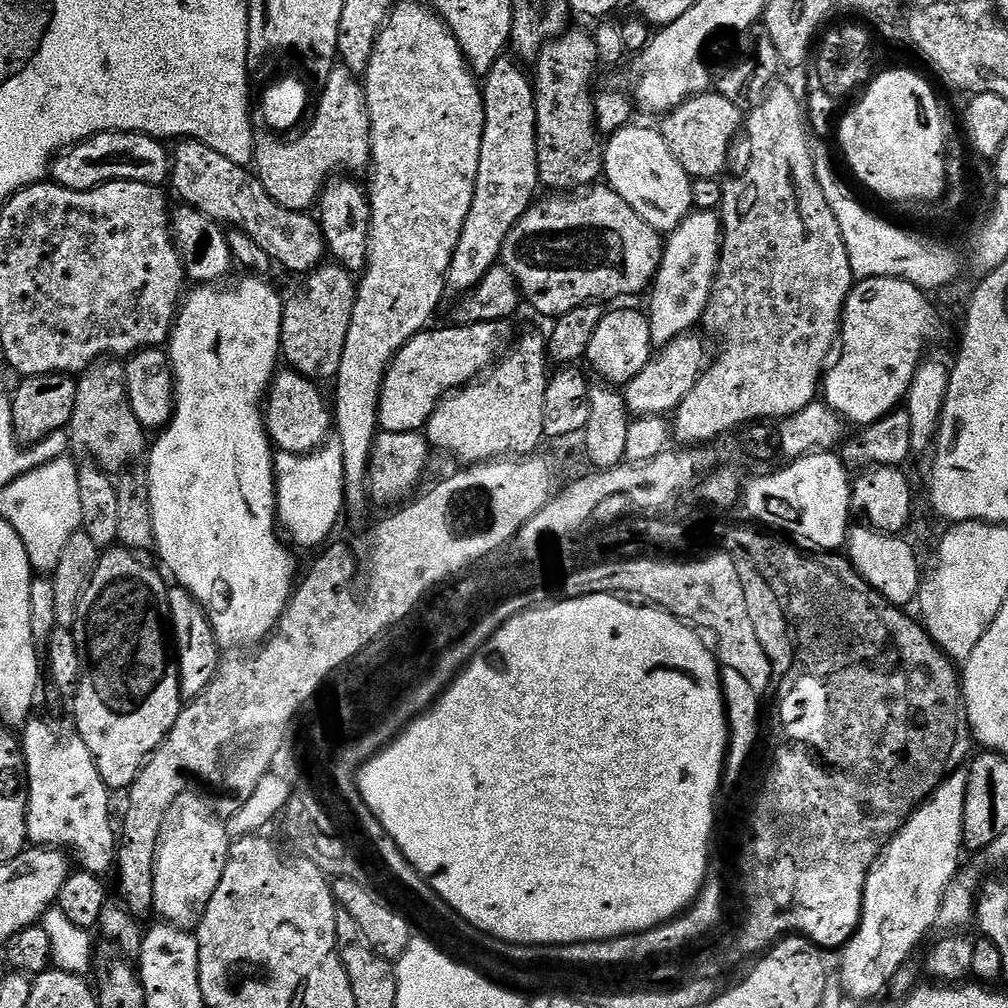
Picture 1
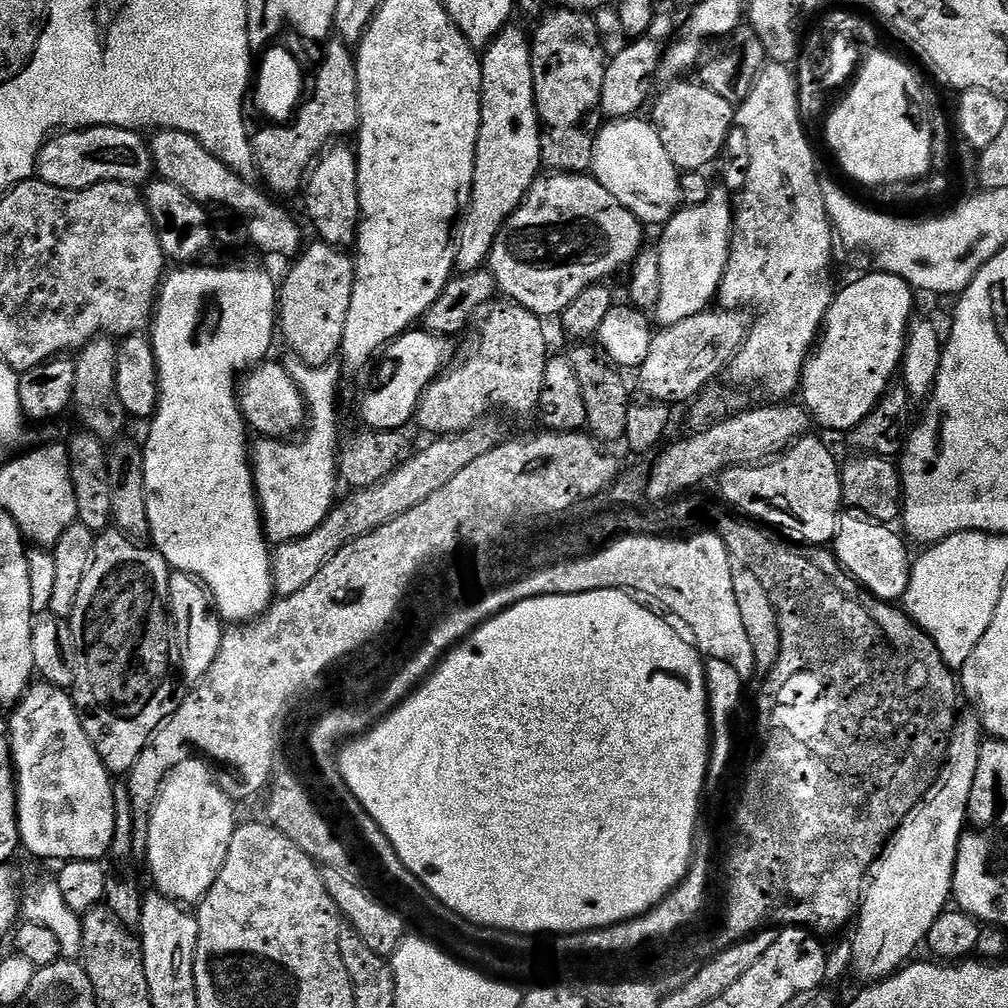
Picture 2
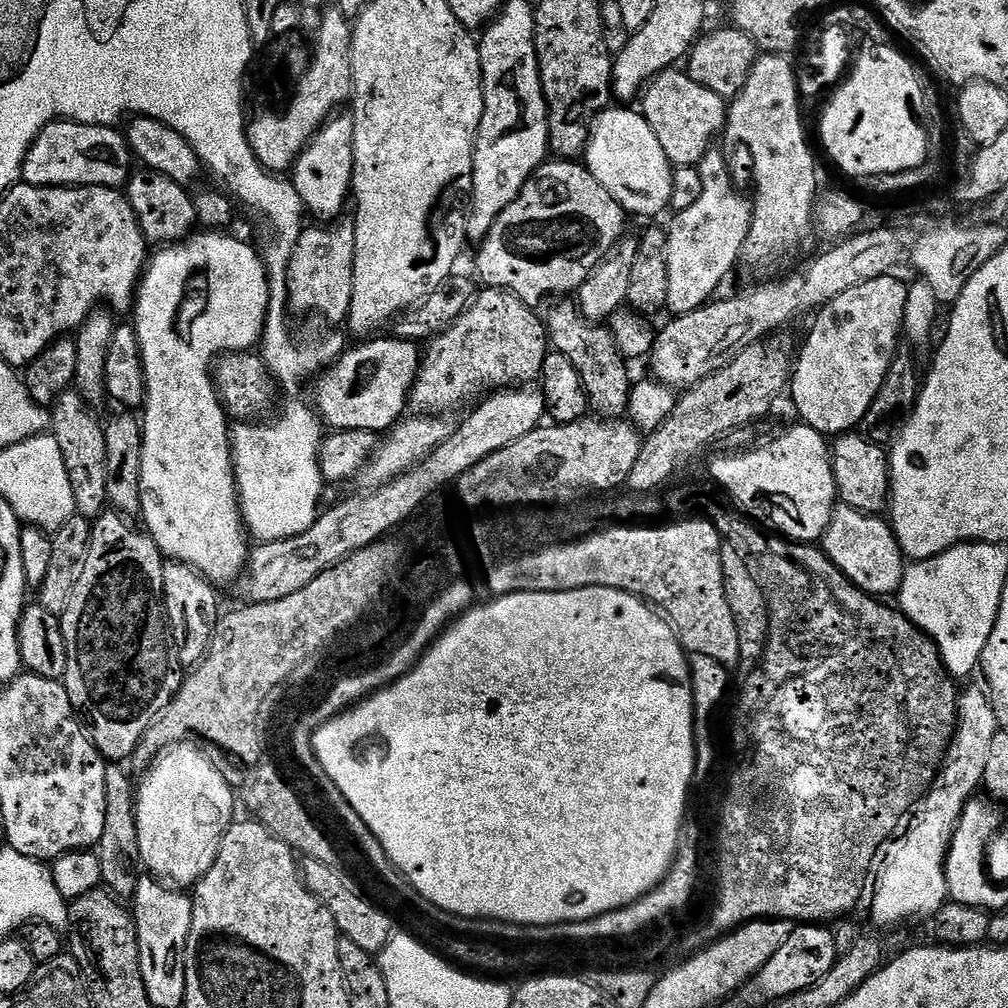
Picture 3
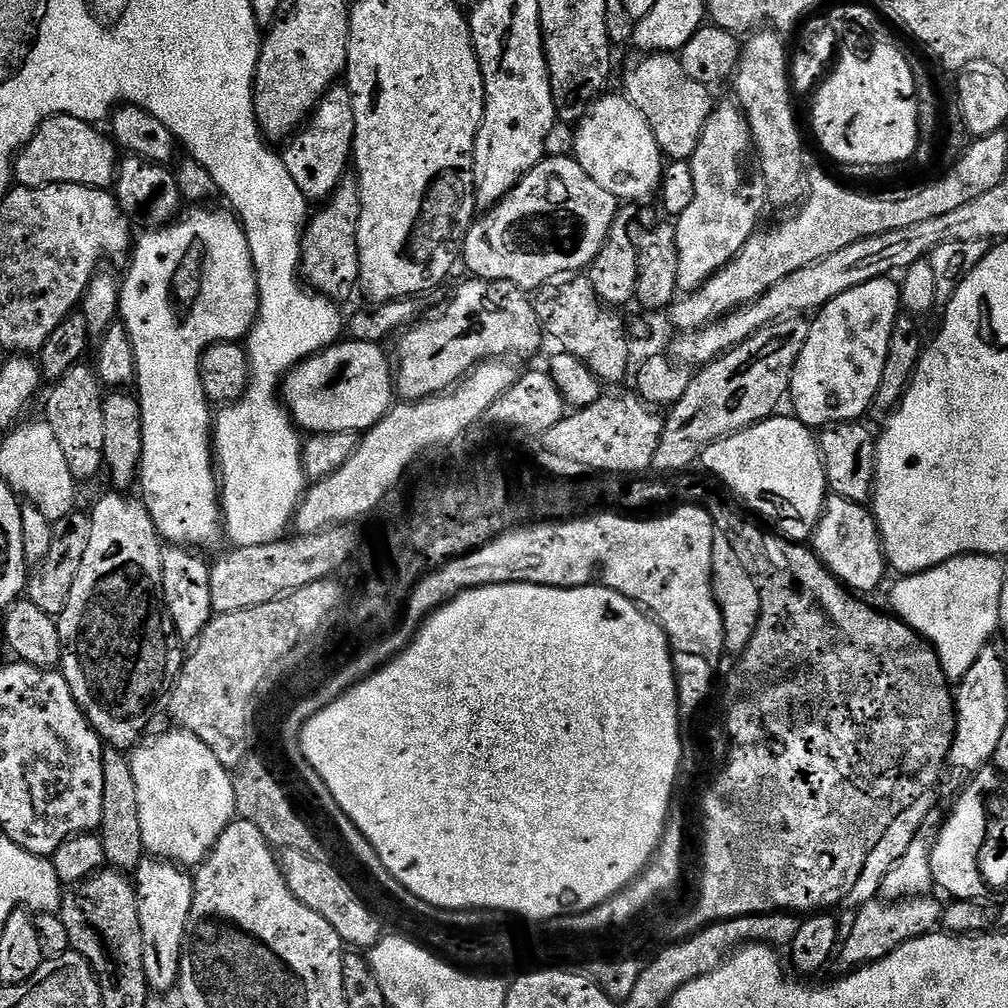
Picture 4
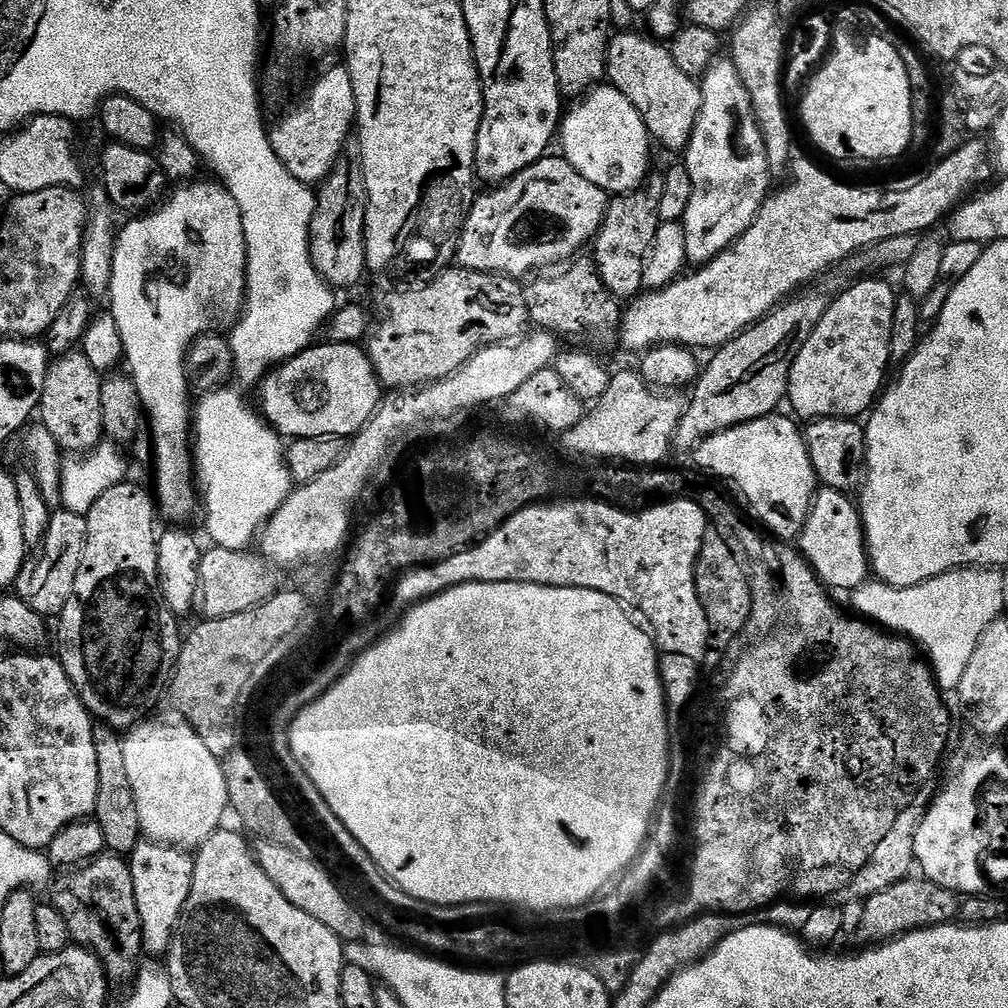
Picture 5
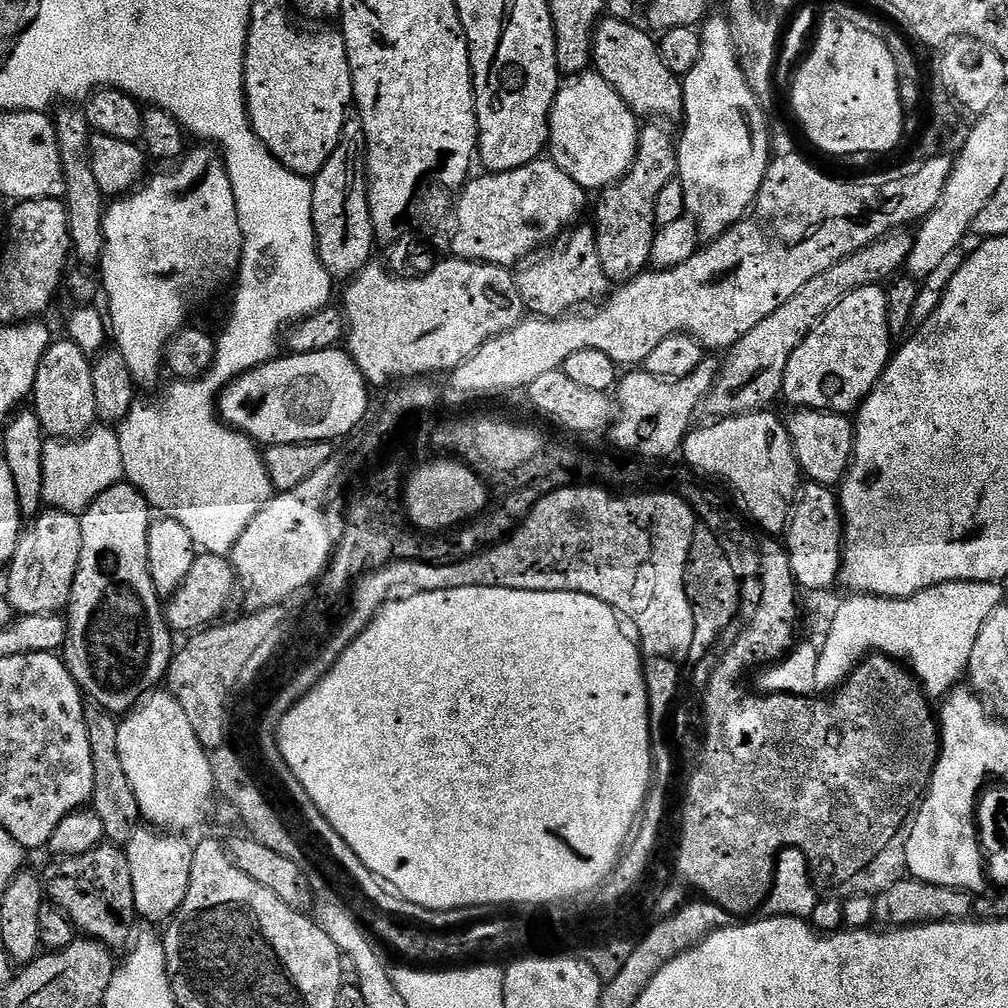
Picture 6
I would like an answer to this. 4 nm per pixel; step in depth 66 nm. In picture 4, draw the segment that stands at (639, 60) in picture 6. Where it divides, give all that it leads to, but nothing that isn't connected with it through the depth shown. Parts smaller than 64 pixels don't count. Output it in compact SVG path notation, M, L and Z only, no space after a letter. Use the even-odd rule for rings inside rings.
M648 54L625 74L622 92L635 108L642 110L642 118L646 118L665 157L669 161L691 161L714 107L709 85L694 82L675 55Z

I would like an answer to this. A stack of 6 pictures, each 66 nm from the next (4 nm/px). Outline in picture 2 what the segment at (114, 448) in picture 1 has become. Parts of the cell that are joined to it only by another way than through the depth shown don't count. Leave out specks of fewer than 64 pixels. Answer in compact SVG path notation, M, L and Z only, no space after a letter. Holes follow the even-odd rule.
M99 335L81 348L75 357L74 412L80 415L83 427L104 442L112 442L125 435L126 413L115 386L117 345L115 339Z

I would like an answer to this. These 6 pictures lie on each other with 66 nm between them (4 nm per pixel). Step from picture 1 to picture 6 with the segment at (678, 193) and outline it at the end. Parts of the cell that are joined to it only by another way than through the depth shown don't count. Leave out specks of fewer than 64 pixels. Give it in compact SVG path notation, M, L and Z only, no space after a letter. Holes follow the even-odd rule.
M595 70L581 72L579 76L569 79L556 94L556 101L552 107L552 117L548 120L548 142L550 145L550 159L557 164L578 186L585 190L603 190L615 184L636 163L636 150L640 146L641 125L638 117L627 102L615 92L606 78Z

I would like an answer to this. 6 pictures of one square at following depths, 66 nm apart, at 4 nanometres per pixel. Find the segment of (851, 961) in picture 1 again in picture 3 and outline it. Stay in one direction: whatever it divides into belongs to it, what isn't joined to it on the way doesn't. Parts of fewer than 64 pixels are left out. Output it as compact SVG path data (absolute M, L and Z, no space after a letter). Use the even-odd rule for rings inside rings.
M980 683L970 685L965 692L963 689L958 696L956 733L952 736L936 780L915 809L911 817L912 825L911 820L907 825L908 833L887 845L879 865L880 873L879 868L875 873L876 893L872 896L874 923L904 924L907 920L920 920L923 916L932 918L949 899L944 859L948 857L952 836L962 818L965 804L981 791L990 759L990 746L999 731L1001 726L987 687Z

